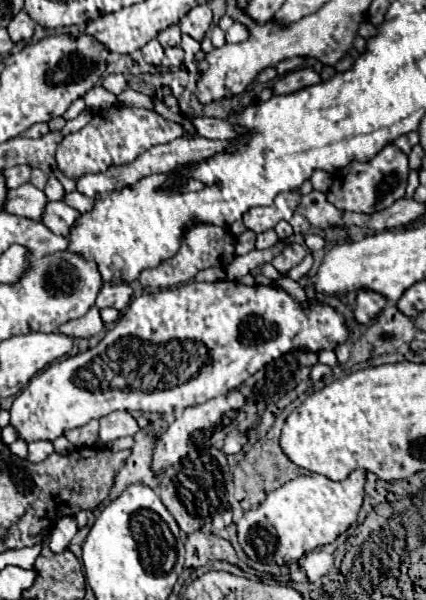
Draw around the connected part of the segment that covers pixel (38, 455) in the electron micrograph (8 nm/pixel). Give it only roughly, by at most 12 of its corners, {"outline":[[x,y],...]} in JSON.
{"outline":[[50,440],[28,444],[28,460],[40,462],[52,454]]}

